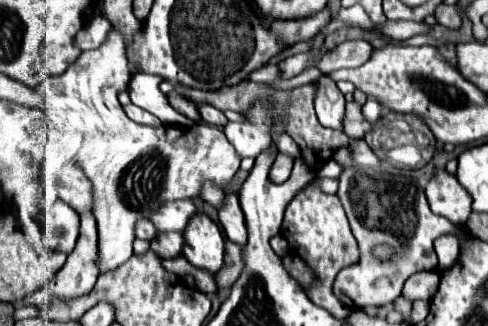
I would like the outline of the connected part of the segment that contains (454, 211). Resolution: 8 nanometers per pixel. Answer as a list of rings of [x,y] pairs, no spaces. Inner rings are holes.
[[[438,171],[430,179],[426,197],[436,215],[442,215],[454,223],[466,223],[472,213],[470,195],[462,189],[462,185],[458,185],[458,179],[446,171]]]

